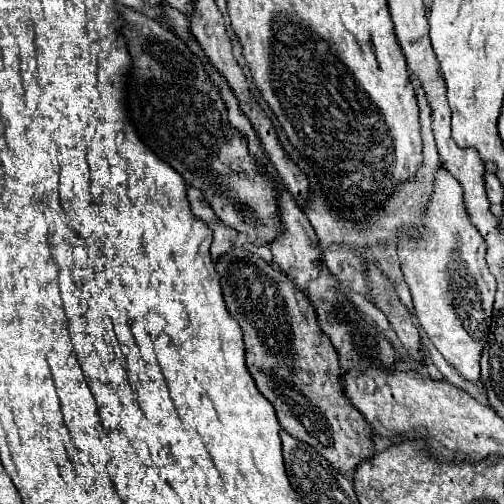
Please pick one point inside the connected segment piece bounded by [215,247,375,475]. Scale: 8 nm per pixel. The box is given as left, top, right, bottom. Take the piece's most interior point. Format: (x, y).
(293, 364)

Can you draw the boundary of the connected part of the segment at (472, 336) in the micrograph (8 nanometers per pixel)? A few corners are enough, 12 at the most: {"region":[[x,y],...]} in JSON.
{"region":[[435,173],[397,255],[415,313],[469,383],[497,285],[461,185]]}

